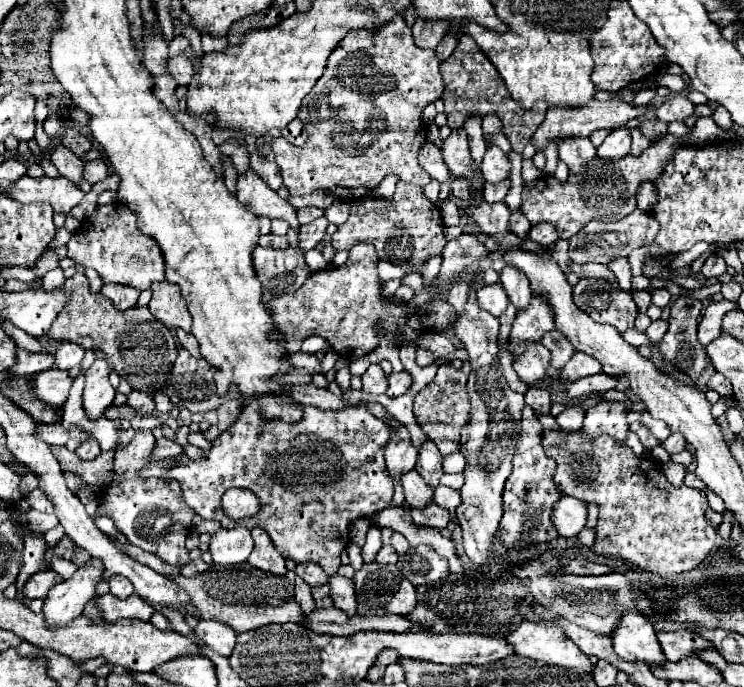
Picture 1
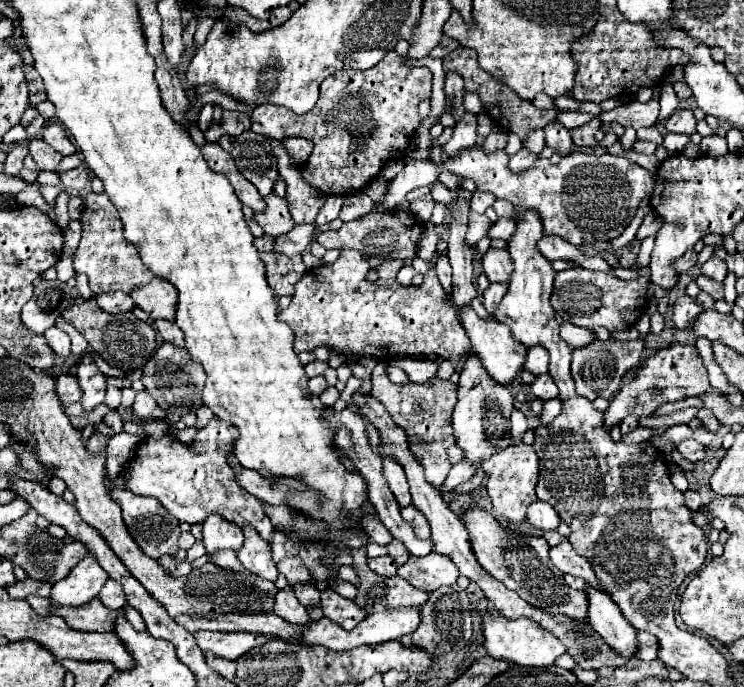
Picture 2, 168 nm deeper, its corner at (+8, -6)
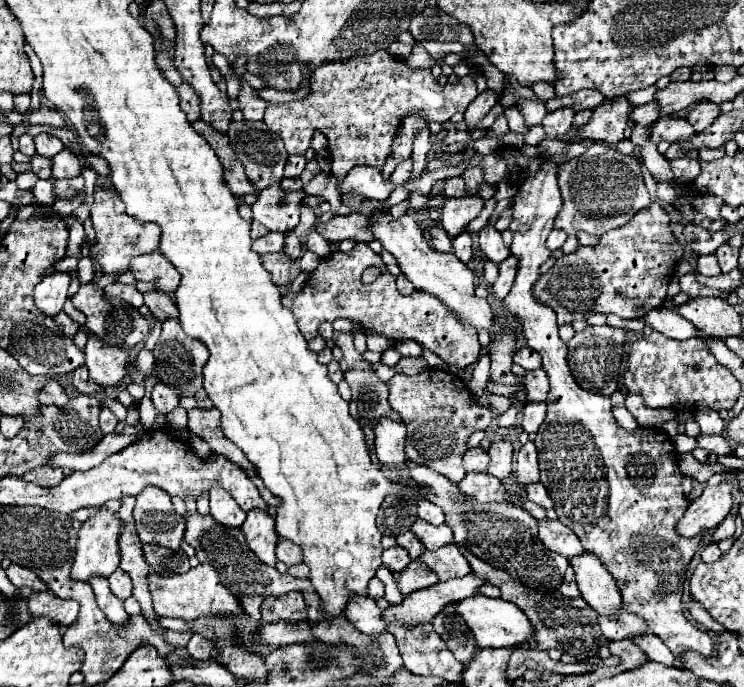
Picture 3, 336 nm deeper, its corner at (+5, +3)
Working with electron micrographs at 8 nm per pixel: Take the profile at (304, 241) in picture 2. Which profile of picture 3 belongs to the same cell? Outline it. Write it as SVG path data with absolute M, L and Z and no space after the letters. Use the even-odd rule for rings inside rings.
M269 233L257 241L253 241L253 251L263 255L269 251L283 251L285 247L285 233Z

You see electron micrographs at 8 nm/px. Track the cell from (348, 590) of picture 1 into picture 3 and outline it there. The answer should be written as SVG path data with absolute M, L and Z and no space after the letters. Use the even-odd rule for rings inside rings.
M353 595L353 599L349 599L349 607L345 607L345 617L361 633L375 635L385 631L385 623L381 621L381 609L375 605L375 599L371 597Z

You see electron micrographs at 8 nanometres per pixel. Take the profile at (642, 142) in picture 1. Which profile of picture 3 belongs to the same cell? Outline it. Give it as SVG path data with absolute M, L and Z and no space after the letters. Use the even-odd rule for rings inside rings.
M661 117L649 135L651 143L659 143L659 141L691 141L693 137L697 137L697 131L693 129L693 125L687 119L681 117Z

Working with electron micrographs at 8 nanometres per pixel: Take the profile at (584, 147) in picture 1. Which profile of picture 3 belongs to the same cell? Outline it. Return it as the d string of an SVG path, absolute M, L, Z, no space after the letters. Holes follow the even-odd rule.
M561 107L553 113L547 113L543 119L543 129L547 133L547 137L551 139L559 139L563 135L567 135L571 131L571 121L573 121L575 111L571 107Z

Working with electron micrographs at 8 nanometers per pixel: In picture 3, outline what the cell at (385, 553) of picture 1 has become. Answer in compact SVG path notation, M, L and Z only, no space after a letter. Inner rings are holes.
M391 547L391 549L383 551L381 559L383 559L383 567L387 567L391 573L403 571L403 567L409 565L409 561L411 561L403 547Z

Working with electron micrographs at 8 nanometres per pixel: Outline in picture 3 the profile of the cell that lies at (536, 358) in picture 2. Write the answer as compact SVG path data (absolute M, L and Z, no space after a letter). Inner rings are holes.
M521 347L513 355L513 363L521 365L525 369L539 369L541 367L541 355L537 355L537 351L533 351L531 347Z

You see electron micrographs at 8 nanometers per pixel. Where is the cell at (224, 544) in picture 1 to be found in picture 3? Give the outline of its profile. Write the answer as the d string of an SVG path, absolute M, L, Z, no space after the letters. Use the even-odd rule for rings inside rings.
M213 487L213 491L209 491L209 501L211 501L211 515L217 523L221 523L225 527L243 525L247 513L231 499L231 495L225 489Z

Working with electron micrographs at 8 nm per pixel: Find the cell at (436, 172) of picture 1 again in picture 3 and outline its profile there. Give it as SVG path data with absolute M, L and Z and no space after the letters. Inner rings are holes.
M465 197L465 199L445 199L441 211L441 223L449 237L459 235L469 221L473 221L481 209L485 207L485 199L481 197Z

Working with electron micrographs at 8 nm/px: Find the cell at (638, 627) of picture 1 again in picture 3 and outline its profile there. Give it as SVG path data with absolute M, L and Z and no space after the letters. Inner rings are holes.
M585 553L581 557L575 557L571 561L577 577L577 585L581 591L581 597L599 613L599 615L611 615L619 611L621 605L621 593L611 579L609 571L601 565L601 561Z

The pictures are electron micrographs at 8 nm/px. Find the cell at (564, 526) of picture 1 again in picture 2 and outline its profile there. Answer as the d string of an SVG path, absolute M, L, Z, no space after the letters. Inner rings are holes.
M536 500L528 506L526 518L532 526L540 530L556 530L560 524L560 516L554 512L554 508L542 500Z

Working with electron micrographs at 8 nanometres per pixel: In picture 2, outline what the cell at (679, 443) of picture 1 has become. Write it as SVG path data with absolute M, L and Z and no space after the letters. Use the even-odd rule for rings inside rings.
M684 440L682 444L678 444L678 452L690 460L690 462L702 462L706 458L706 446L698 444L696 440Z

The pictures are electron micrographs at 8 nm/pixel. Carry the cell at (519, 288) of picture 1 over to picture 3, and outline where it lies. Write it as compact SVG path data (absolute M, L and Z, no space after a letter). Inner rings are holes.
M491 225L483 227L477 233L477 239L479 239L481 251L485 253L485 257L489 261L493 261L493 263L499 265L501 261L505 261L509 257L509 247L501 241L501 233L495 227L491 227Z

